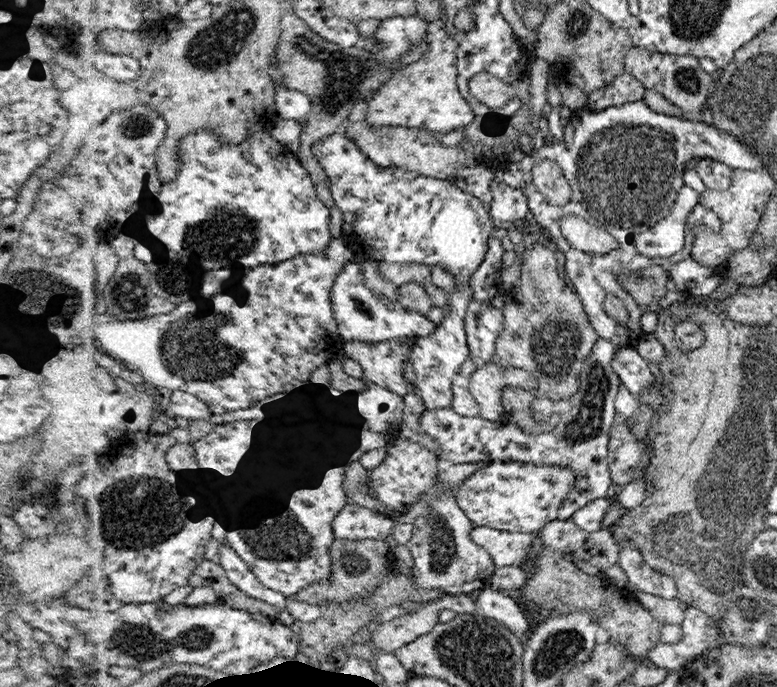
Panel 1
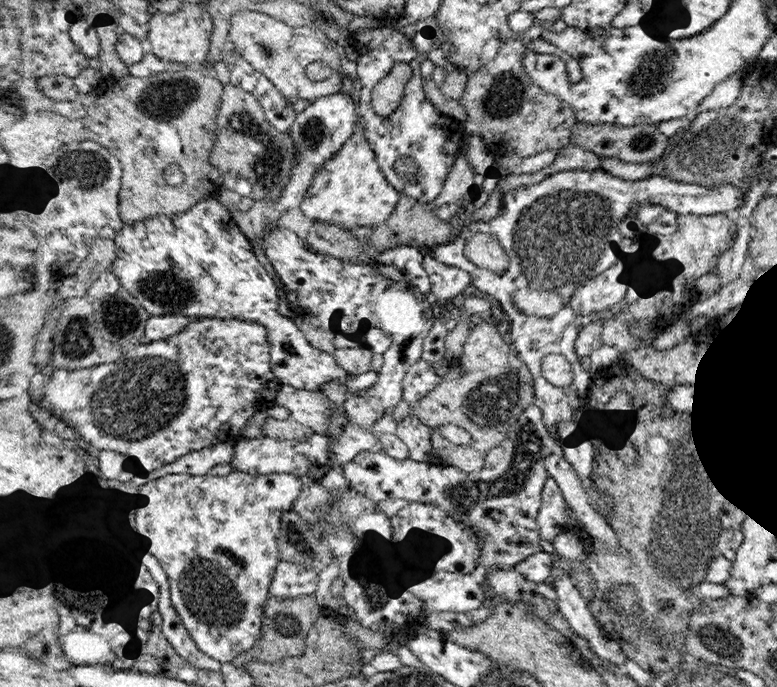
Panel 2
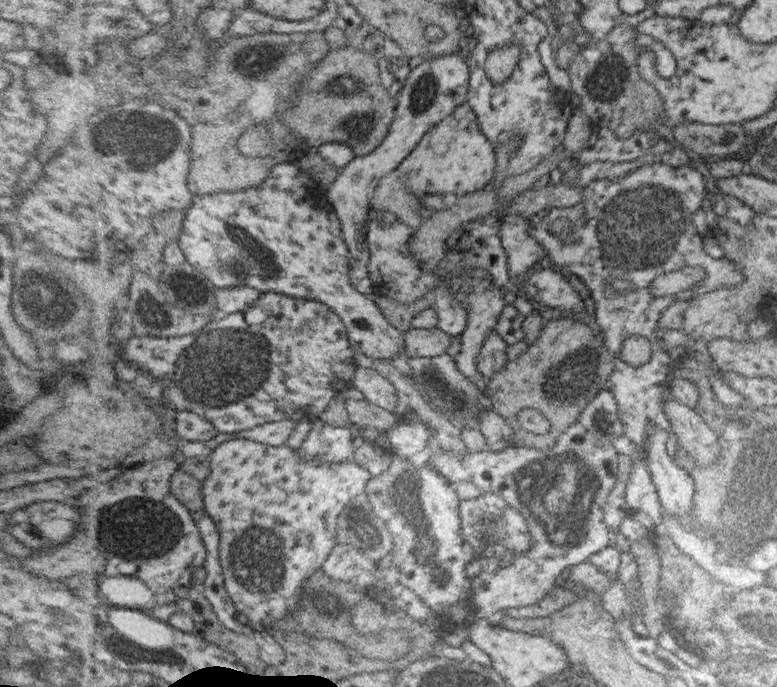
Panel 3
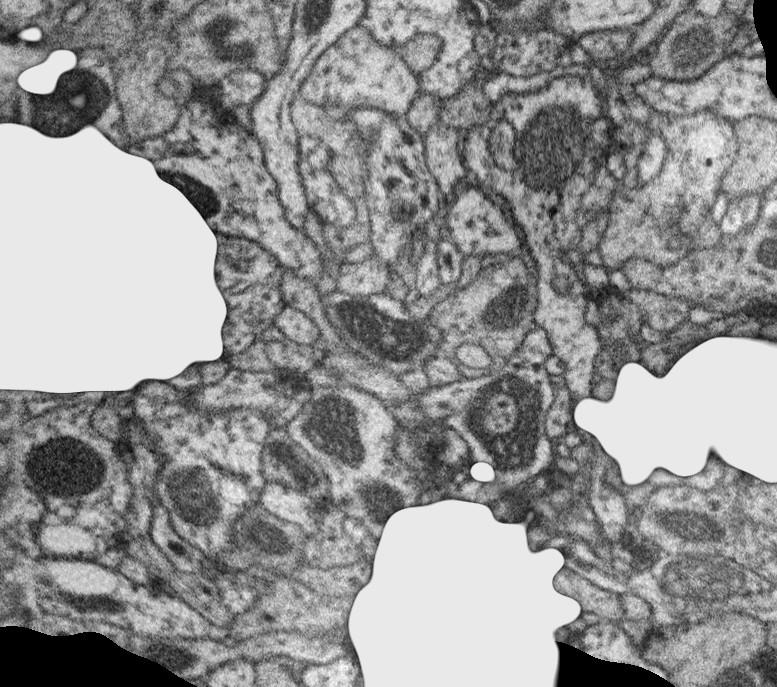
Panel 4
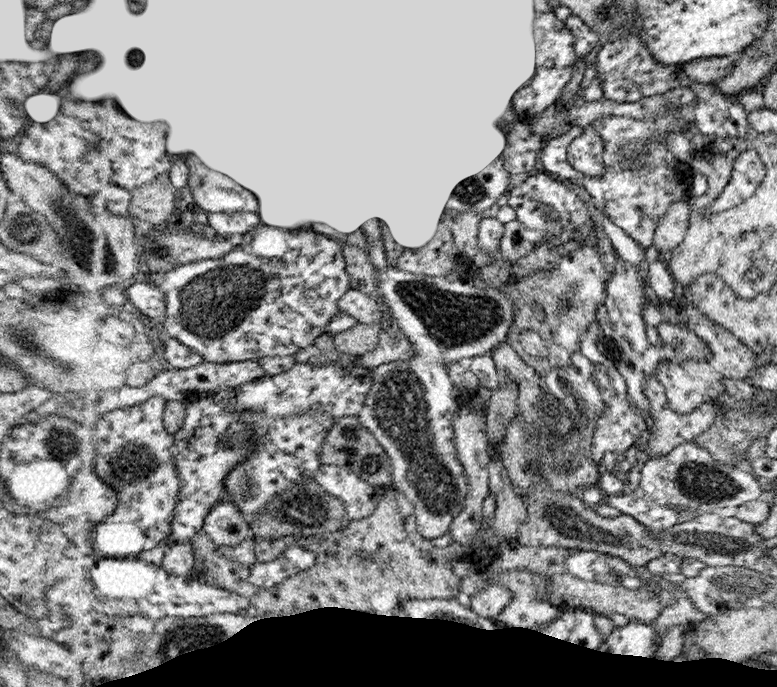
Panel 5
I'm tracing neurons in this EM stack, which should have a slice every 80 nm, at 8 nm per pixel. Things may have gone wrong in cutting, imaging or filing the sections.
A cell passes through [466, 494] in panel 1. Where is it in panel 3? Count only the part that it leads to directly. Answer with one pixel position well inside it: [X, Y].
[494, 528]

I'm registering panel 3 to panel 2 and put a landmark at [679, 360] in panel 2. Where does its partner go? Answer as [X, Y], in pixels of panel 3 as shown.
[758, 353]

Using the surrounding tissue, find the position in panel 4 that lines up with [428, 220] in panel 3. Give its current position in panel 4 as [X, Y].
[350, 137]

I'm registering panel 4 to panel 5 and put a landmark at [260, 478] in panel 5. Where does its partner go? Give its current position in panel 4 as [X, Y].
[204, 493]

